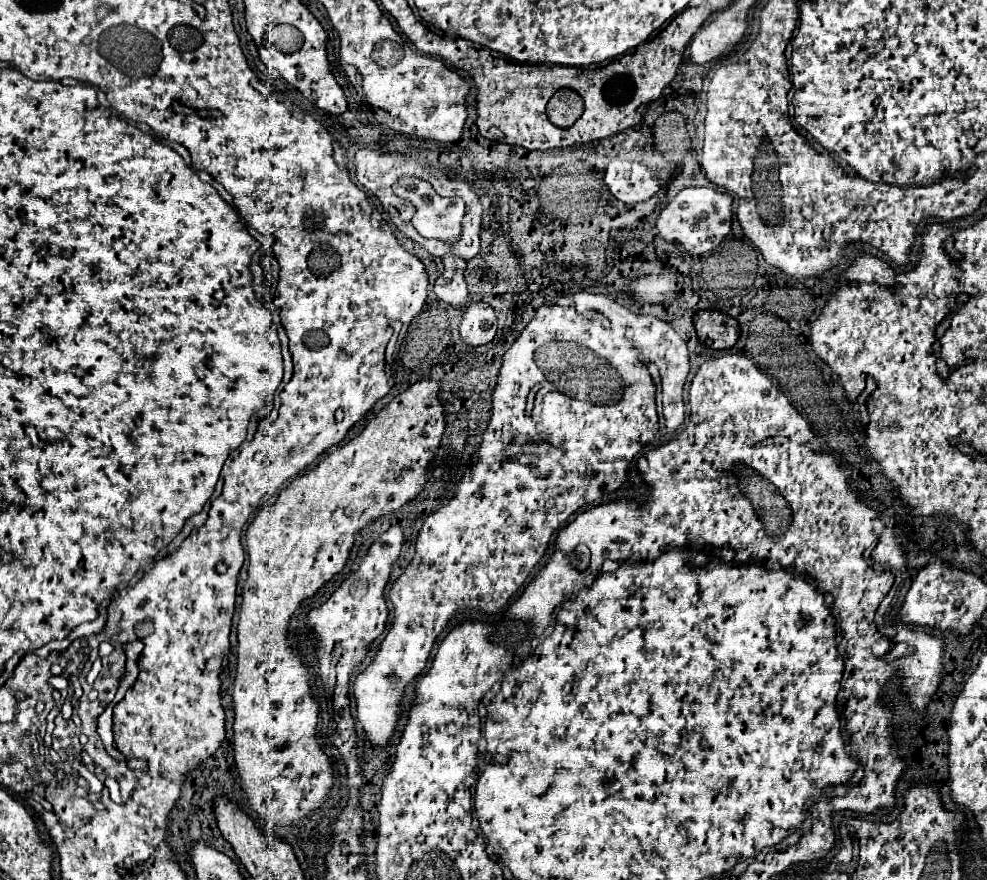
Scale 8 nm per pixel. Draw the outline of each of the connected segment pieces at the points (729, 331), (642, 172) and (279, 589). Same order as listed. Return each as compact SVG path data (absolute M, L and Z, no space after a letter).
M697 311L693 325L699 341L709 349L731 349L739 337L737 319L721 311Z
M611 161L603 175L609 191L623 203L641 203L659 191L653 173L635 161Z
M421 379L419 383L411 385L407 391L399 393L387 407L383 407L373 421L369 421L369 425L355 437L351 439L349 443L345 443L343 447L335 449L325 461L321 461L313 471L309 473L303 473L299 475L295 481L291 481L283 491L281 495L277 497L277 501L269 507L263 507L257 517L253 519L253 523L249 525L247 529L247 535L245 535L245 543L247 543L247 553L249 553L249 577L243 585L243 603L241 603L241 613L239 613L239 647L237 647L237 675L235 675L235 687L233 687L233 701L235 701L235 725L233 725L233 741L235 741L235 763L237 763L237 769L239 769L239 777L241 777L241 787L243 791L247 793L247 803L249 807L253 809L253 813L259 817L259 821L267 823L267 821L273 821L277 825L287 825L287 823L297 823L299 819L307 817L313 809L317 809L327 793L329 793L329 787L333 783L333 777L331 777L331 765L329 765L329 759L323 755L323 751L319 749L317 745L317 739L315 739L315 725L317 725L317 713L319 713L319 707L317 703L313 701L311 693L309 693L309 681L307 681L307 671L303 669L303 663L291 653L289 645L287 645L287 623L289 623L289 617L293 615L293 611L297 609L297 605L305 599L305 597L311 597L315 595L333 575L339 573L344 569L347 560L349 558L349 552L354 543L355 531L359 531L363 525L367 525L369 521L385 515L385 513L391 513L395 511L397 507L401 507L403 503L407 503L409 499L413 499L423 483L427 481L427 465L429 461L433 459L435 455L435 449L441 441L441 433L443 433L443 409L441 409L441 403L437 399L437 383L435 381L429 381L429 379Z

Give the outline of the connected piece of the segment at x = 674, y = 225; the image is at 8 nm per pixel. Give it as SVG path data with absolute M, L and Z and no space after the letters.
M685 187L661 209L657 231L665 241L675 243L683 251L695 255L713 251L731 231L731 203L733 197L727 191L711 187Z

